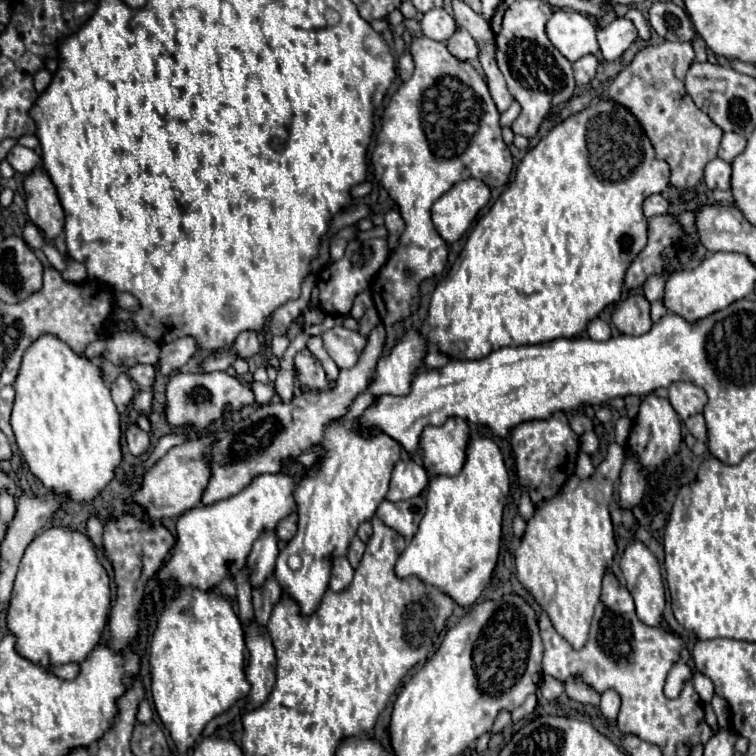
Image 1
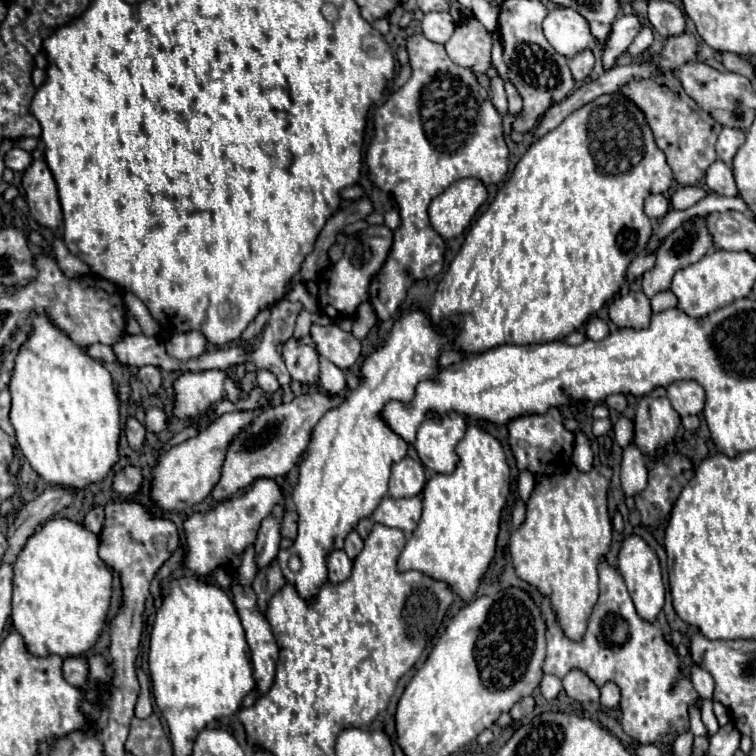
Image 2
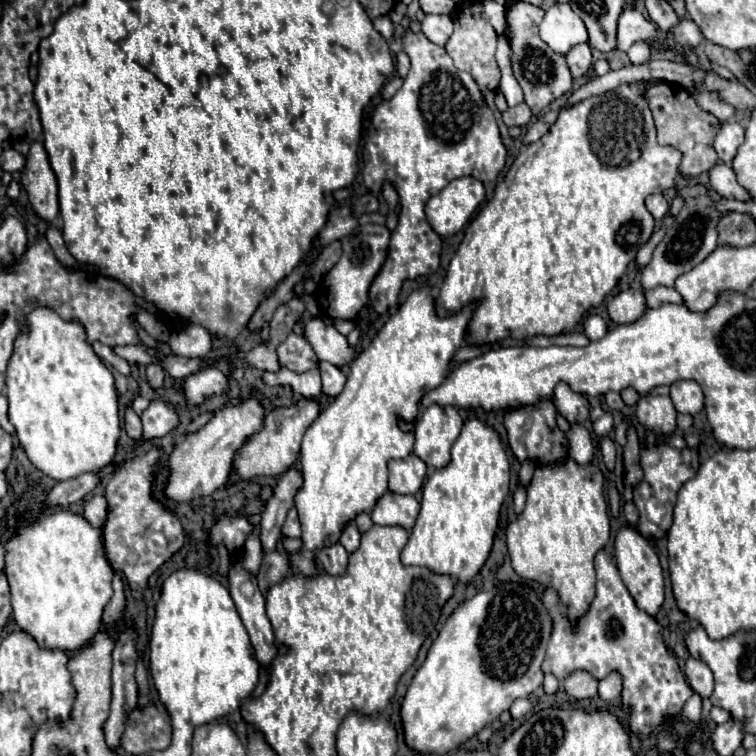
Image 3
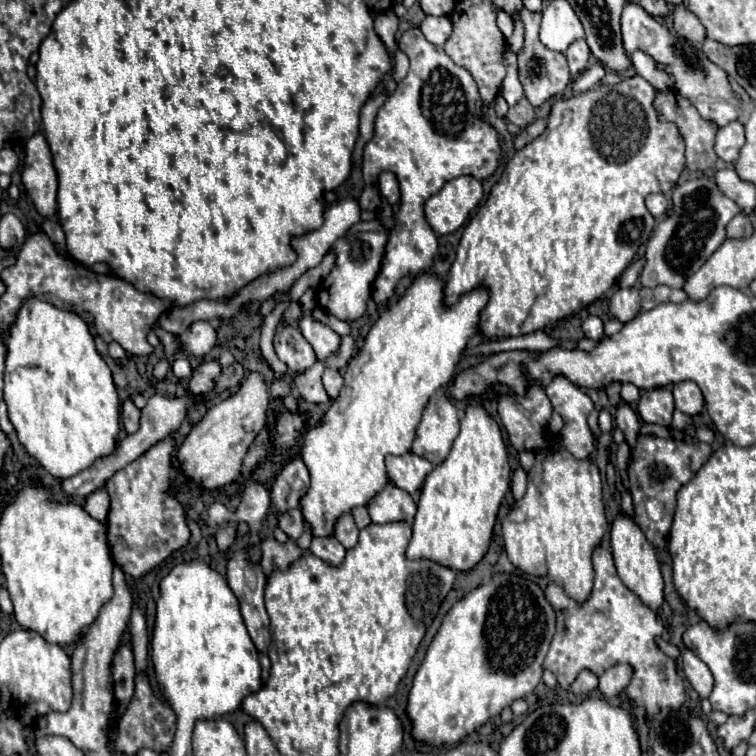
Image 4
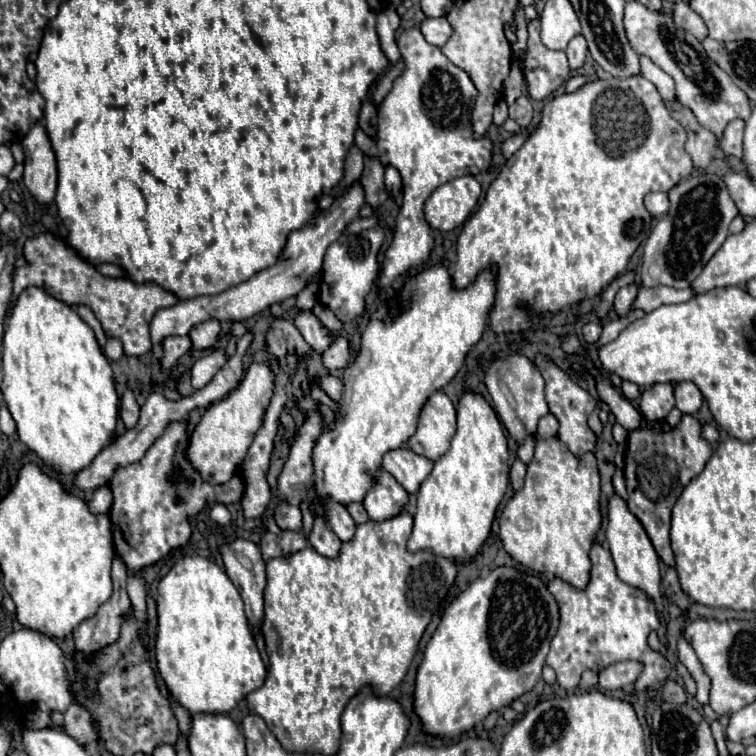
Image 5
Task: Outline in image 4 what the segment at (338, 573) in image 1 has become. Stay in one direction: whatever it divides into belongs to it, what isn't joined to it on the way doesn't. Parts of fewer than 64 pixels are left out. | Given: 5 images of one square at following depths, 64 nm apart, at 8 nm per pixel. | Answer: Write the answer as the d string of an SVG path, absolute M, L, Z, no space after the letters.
M336 538L312 540L310 552L330 566L340 566L344 562L344 556L346 556L346 548Z

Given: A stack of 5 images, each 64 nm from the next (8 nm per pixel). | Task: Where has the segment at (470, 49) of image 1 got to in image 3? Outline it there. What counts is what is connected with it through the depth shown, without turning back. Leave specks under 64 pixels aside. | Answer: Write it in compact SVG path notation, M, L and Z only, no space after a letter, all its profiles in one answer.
M462 4L458 8L458 12L452 14L452 18L454 18L454 34L446 42L448 56L454 60L456 68L464 68L468 74L474 76L480 90L486 90L486 88L494 90L500 82L500 70L496 66L496 60L494 60L494 52L496 52L494 28L480 18L480 6L478 4Z

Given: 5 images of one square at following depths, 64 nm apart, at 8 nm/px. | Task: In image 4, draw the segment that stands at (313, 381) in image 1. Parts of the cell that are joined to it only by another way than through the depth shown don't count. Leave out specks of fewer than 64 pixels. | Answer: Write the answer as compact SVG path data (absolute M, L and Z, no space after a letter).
M280 326L274 336L274 350L278 358L292 370L304 372L316 362L312 346L306 342L296 326Z

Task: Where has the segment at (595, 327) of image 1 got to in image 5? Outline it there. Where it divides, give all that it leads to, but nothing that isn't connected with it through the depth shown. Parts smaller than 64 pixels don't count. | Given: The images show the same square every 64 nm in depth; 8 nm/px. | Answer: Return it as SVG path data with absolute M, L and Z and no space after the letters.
M588 322L582 328L582 334L584 334L586 342L596 342L600 338L600 332L602 332L602 324L600 322Z

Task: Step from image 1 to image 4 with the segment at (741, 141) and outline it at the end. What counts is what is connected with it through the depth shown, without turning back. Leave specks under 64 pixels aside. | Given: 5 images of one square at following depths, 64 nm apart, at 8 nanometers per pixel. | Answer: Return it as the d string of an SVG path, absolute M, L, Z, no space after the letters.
M730 122L718 130L716 154L726 164L732 164L738 158L742 146L744 146L744 126L740 122Z

